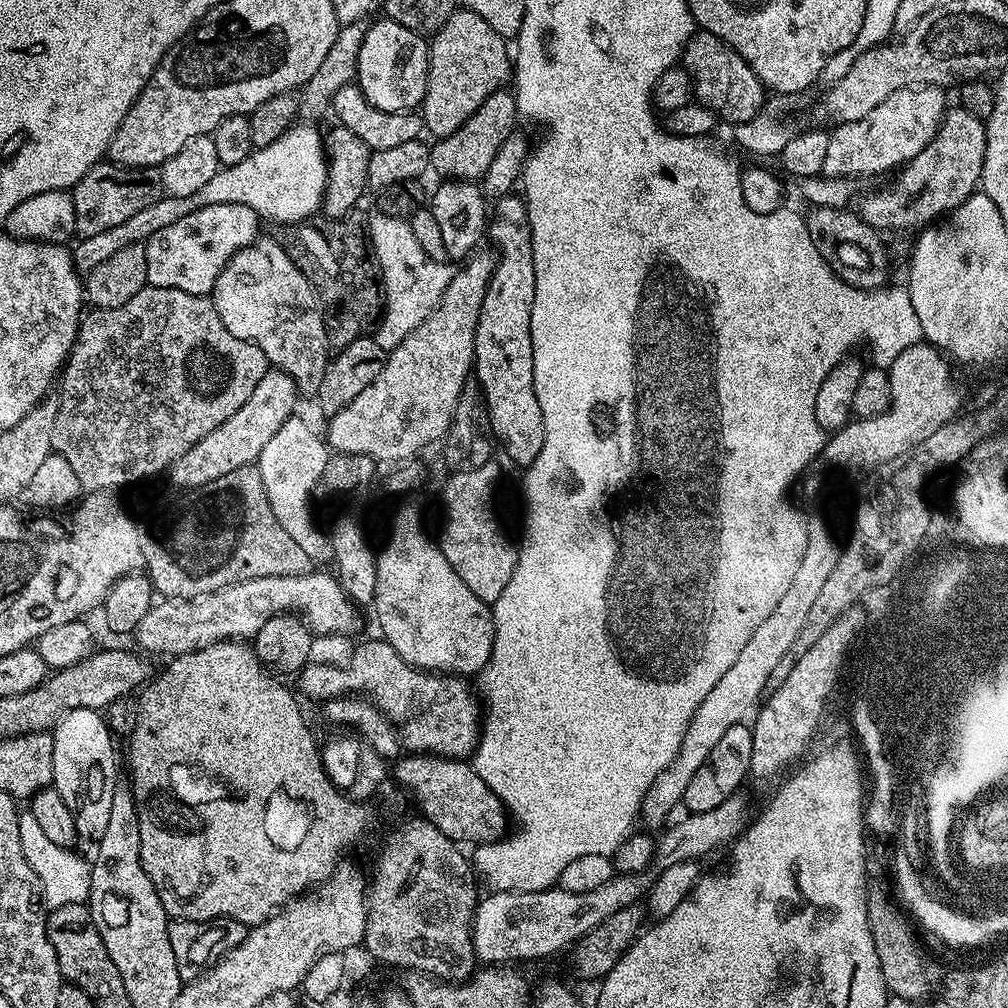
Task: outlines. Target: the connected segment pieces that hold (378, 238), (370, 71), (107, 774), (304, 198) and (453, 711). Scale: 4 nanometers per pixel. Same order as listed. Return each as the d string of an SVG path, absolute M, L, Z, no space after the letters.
M375 210L368 216L366 235L380 269L384 290L384 311L374 329L374 339L378 346L391 350L397 348L438 307L458 268L455 263L430 258L418 244L418 238L414 238L414 230L407 219L390 217L384 211Z
M380 18L377 24L369 23L362 50L358 52L355 83L359 84L364 97L378 106L378 110L403 112L415 109L423 105L426 94L429 47L425 37L406 30L406 26L398 22Z
M95 708L70 710L55 725L52 732L52 784L62 794L70 814L74 814L74 826L81 841L98 842L106 834L110 819L110 798L118 783L116 777L116 748L104 720Z
M308 122L294 124L269 146L255 149L242 162L235 163L232 167L221 167L209 182L189 197L174 198L163 195L158 202L138 210L121 225L79 239L71 251L77 271L87 274L123 246L146 242L158 230L165 229L171 223L210 205L250 206L257 216L265 221L272 220L274 224L297 224L311 219L323 205L325 184L328 181L324 140L321 132L319 134L315 128L315 125Z
M383 638L368 640L360 644L352 652L345 668L336 664L315 664L309 662L299 671L299 691L312 700L323 702L335 700L337 696L349 693L359 694L375 704L376 708L396 728L400 736L401 745L412 754L431 754L434 756L450 756L453 758L468 758L476 751L476 743L480 741L482 731L482 708L478 703L475 691L468 689L469 681L459 676L425 672L406 663Z

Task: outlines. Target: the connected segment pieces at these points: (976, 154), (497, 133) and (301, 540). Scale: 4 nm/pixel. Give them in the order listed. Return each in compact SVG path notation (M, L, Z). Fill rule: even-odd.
M949 107L943 124L924 150L899 169L900 177L889 188L872 192L858 207L861 219L872 228L888 232L923 229L957 208L977 191L986 154L985 121L974 118L966 109Z
M501 90L490 94L474 114L454 134L441 136L431 145L430 168L437 172L440 178L450 180L479 181L490 170L490 162L494 162L494 154L498 154L498 146L506 142L517 131L516 97L511 91Z
M293 414L279 427L255 461L272 516L278 518L278 526L282 526L282 530L286 530L286 534L290 534L290 538L294 538L294 542L310 554L313 562L329 559L330 556L329 533L323 532L312 517L313 488L319 482L329 457L330 449L325 437L321 433L319 436L306 421L299 420L299 415Z

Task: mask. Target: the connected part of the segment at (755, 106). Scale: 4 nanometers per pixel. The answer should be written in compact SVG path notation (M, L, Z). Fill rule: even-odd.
M697 31L684 46L682 66L694 85L694 96L699 103L711 108L729 126L750 122L760 113L766 99L766 89L750 70L750 66L726 42L714 34Z

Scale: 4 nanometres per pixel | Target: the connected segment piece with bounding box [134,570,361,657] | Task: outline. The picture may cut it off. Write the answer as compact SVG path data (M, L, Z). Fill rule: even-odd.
M313 570L297 576L249 576L230 586L222 586L218 590L210 590L206 594L198 594L194 598L170 596L157 599L147 610L146 616L138 622L134 631L134 639L136 638L137 642L141 644L139 647L145 653L168 652L169 657L181 656L210 646L219 640L251 641L259 634L259 630L268 619L284 613L299 616L308 625L309 631L317 637L344 636L347 632L356 632L360 628L361 609L346 594L339 579L331 571L329 572Z

